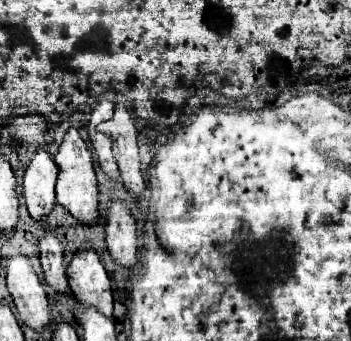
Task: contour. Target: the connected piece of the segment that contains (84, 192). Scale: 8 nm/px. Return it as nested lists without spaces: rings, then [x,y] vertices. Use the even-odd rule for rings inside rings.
[[[70,128],[66,132],[62,146],[60,146],[58,154],[54,156],[54,162],[60,168],[58,182],[56,182],[56,202],[62,204],[66,210],[70,210],[72,216],[78,218],[82,224],[96,224],[96,220],[98,220],[98,186],[96,186],[92,154],[76,128]]]

